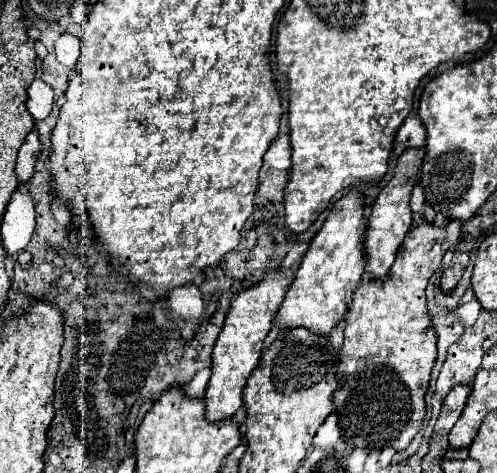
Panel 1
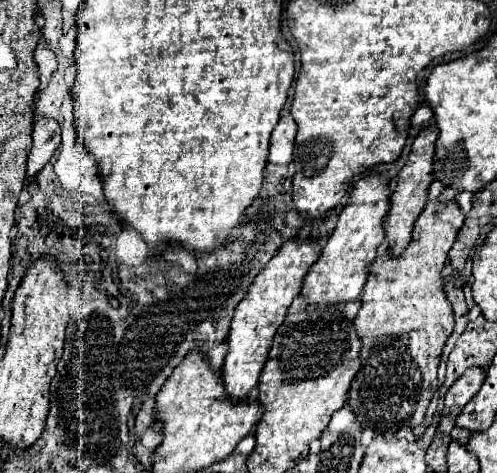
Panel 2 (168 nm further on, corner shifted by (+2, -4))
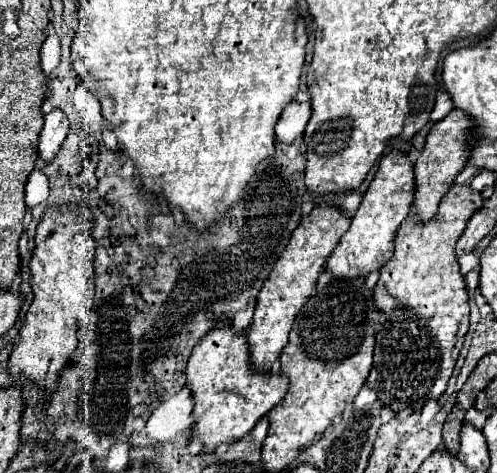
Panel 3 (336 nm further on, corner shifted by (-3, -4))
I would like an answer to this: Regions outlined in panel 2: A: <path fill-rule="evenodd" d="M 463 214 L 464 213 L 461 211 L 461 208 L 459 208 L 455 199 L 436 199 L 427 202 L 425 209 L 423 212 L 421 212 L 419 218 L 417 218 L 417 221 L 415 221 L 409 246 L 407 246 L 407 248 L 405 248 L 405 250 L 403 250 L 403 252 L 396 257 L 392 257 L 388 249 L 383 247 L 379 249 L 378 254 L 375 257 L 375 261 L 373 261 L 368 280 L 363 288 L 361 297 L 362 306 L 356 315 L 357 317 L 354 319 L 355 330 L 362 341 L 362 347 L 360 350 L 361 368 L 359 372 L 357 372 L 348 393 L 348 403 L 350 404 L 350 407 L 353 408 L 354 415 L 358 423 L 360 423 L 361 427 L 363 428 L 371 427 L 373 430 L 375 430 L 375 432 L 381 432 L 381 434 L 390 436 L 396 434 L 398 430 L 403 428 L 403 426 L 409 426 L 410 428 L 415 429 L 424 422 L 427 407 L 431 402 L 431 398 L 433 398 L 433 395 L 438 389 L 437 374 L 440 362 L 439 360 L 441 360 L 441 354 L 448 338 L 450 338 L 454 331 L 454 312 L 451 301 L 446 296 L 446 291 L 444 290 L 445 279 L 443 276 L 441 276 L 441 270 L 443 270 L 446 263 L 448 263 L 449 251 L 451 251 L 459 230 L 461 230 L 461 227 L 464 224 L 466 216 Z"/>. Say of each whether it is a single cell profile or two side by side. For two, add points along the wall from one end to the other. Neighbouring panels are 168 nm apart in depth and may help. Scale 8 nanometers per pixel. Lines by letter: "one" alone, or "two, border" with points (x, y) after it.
A: one

